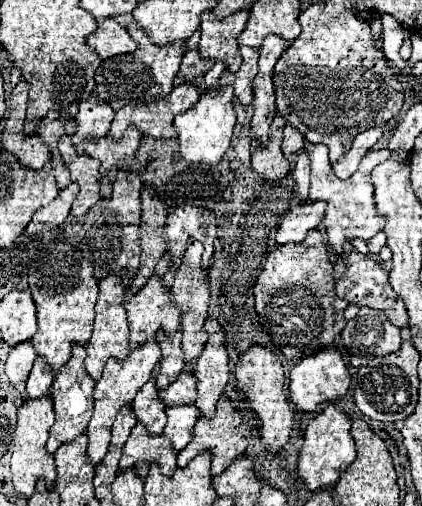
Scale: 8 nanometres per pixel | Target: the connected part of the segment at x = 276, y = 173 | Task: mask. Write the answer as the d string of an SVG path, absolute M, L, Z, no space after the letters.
M258 148L252 156L252 168L268 180L284 178L290 172L290 164L282 152L266 152L266 148Z

